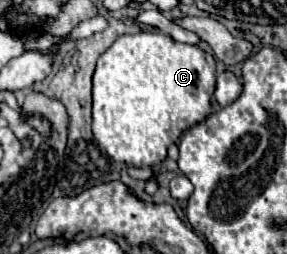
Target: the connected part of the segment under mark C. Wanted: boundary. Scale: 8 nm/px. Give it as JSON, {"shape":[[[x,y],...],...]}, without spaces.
{"shape":[[[139,32],[139,34],[119,36],[111,44],[111,48],[105,54],[99,56],[97,70],[95,70],[95,76],[93,76],[93,124],[91,124],[93,136],[95,136],[97,144],[117,162],[125,162],[125,164],[137,166],[137,168],[159,164],[167,158],[169,144],[175,144],[185,130],[189,130],[191,126],[203,122],[211,114],[211,96],[213,96],[213,92],[215,92],[215,58],[211,54],[205,54],[199,46],[173,42],[171,36],[165,36],[165,34],[159,34],[159,32]]]}

